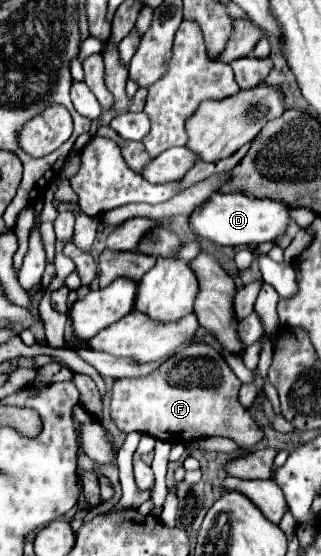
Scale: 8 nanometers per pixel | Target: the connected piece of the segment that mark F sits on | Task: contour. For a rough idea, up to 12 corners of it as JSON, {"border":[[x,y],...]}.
{"border":[[212,346],[114,380],[122,432],[166,442],[264,434]]}

